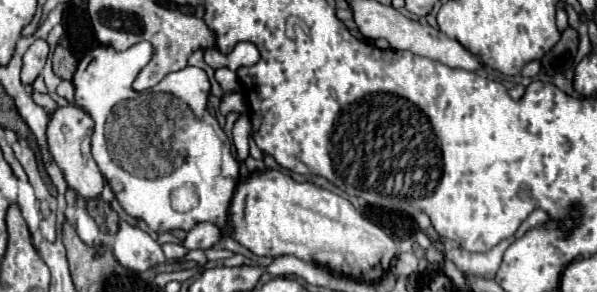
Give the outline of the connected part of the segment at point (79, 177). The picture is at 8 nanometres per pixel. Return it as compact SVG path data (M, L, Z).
M74 105L58 107L50 115L50 123L48 123L48 147L50 147L50 153L52 153L54 161L58 163L58 167L64 171L64 177L66 177L68 185L74 191L78 191L84 199L98 197L102 193L102 185L104 185L104 177L102 177L102 173L100 173L96 161L92 159L92 153L90 153L92 131L94 131L94 121L80 107L74 107Z

